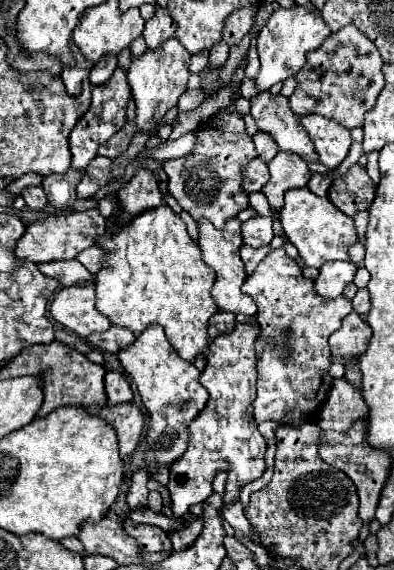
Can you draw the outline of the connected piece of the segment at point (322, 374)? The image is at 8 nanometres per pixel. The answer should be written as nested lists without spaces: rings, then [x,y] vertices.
[[[284,248],[272,250],[250,274],[242,286],[244,294],[252,296],[256,306],[260,306],[260,324],[262,324],[262,336],[256,344],[258,352],[258,396],[254,400],[254,420],[278,420],[280,424],[288,426],[300,426],[306,422],[306,416],[316,416],[318,408],[322,408],[324,398],[330,392],[332,378],[328,374],[330,368],[330,346],[328,336],[340,328],[340,322],[344,316],[352,312],[352,300],[340,296],[334,300],[326,300],[318,294],[314,294],[314,282],[306,278],[300,270],[300,266],[286,254]]]

